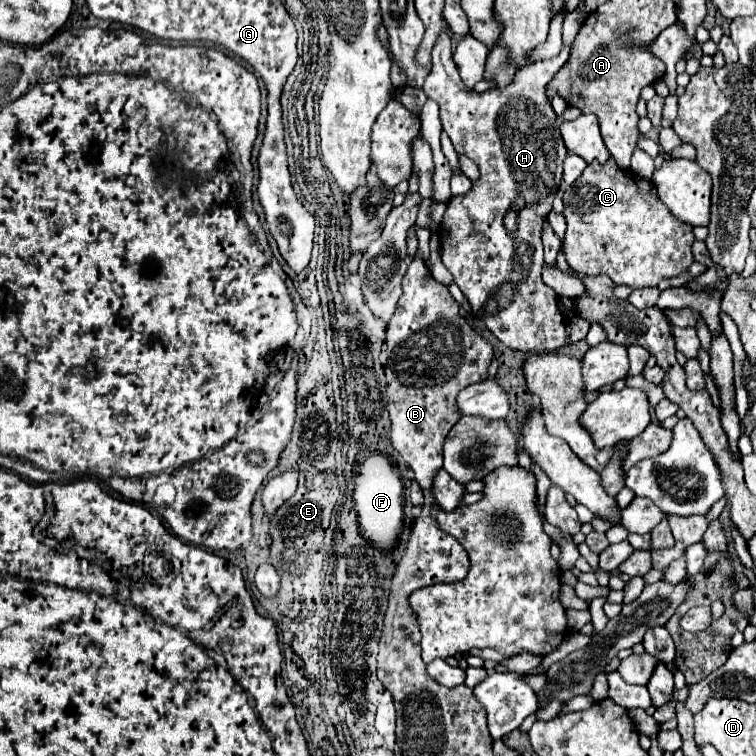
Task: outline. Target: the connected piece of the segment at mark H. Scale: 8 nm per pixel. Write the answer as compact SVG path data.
M442 34L432 50L432 70L422 86L426 96L438 102L442 130L450 136L456 152L466 154L480 168L480 178L472 182L470 192L452 196L446 206L440 226L442 262L470 302L474 316L480 318L504 346L520 352L556 352L564 346L568 336L568 324L558 306L560 296L542 280L542 228L552 212L552 202L562 182L562 162L568 156L546 86L564 66L568 56L570 48L564 46L556 58L540 60L534 66L518 70L508 86L478 94L472 88L466 88L458 78L458 68L454 66L450 50L450 36Z

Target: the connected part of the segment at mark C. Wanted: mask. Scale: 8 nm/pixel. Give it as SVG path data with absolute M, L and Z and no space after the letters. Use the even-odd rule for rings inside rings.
M608 158L606 164L592 162L586 166L582 176L564 192L564 216L566 216L566 238L562 252L566 262L582 276L608 274L616 284L626 284L630 288L658 286L664 278L674 278L690 270L694 264L692 244L694 232L690 224L676 220L670 210L658 198L654 184L632 172L624 172L616 166L614 158Z

